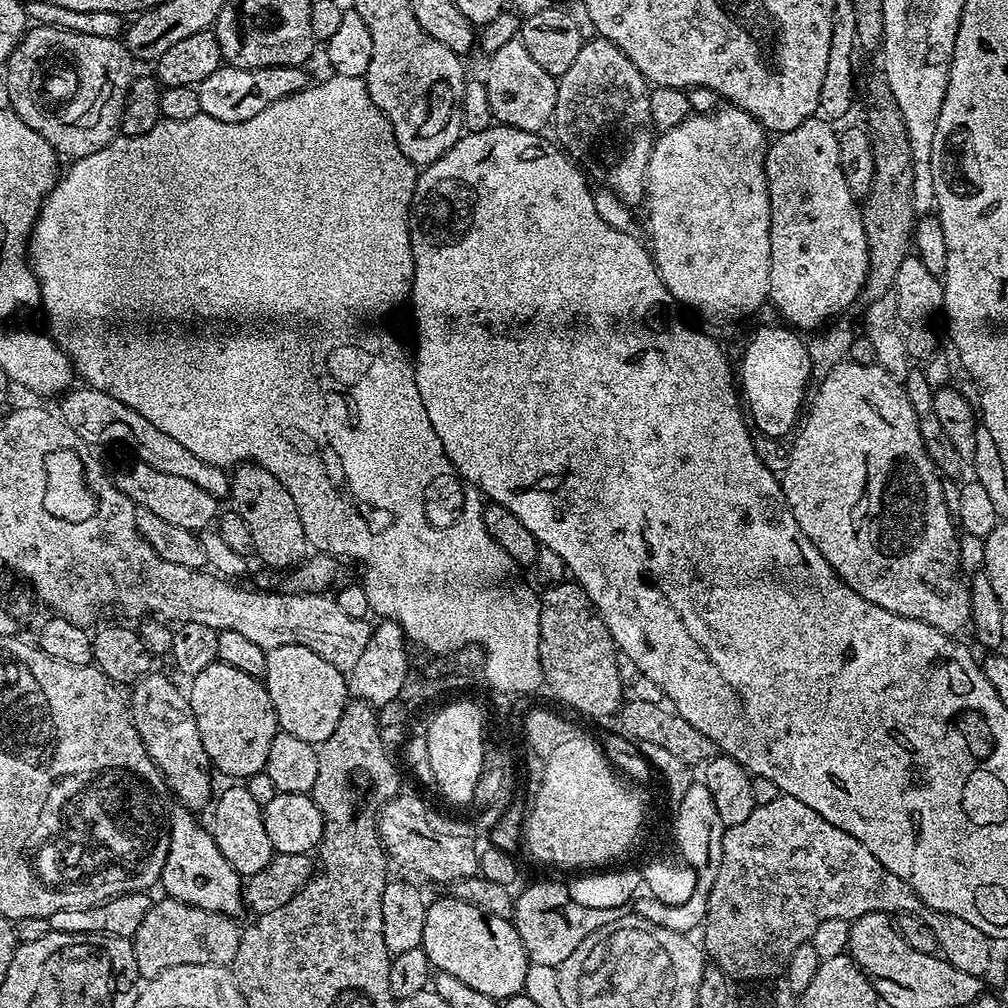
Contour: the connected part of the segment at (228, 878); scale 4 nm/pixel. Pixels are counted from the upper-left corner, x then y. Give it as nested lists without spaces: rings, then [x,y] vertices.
[[[176,806],[170,812],[170,846],[166,854],[166,866],[160,875],[160,884],[165,888],[167,895],[174,900],[181,900],[190,906],[198,906],[202,910],[217,912],[223,916],[239,917],[240,908],[245,907],[244,893],[242,891],[242,877],[222,858],[222,850],[218,850],[215,835],[208,832],[195,820],[197,818],[191,811],[183,806]]]

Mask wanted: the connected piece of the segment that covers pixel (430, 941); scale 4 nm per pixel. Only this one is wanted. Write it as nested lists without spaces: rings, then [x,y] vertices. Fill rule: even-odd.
[[[445,898],[428,904],[422,938],[424,952],[436,972],[454,974],[466,986],[501,1002],[524,992],[530,961],[511,919],[503,920],[461,900]]]

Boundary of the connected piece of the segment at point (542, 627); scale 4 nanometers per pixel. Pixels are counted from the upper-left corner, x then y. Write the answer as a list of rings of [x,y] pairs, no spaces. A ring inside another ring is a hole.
[[[561,582],[549,585],[544,592],[540,596],[539,649],[544,652],[547,691],[560,694],[558,702],[572,707],[575,713],[586,710],[587,719],[615,717],[624,704],[624,686],[620,652],[604,616],[580,584]]]

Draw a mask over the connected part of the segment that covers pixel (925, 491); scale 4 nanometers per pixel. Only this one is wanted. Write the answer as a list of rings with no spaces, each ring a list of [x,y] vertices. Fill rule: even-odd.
[[[849,358],[836,364],[826,374],[826,378],[815,385],[816,397],[807,405],[806,414],[798,431],[795,433],[796,441],[790,444],[788,454],[788,465],[782,473],[782,487],[784,497],[794,514],[794,522],[814,542],[818,554],[826,558],[828,565],[837,572],[866,602],[874,602],[874,606],[882,606],[882,610],[890,610],[890,614],[898,614],[902,618],[914,618],[914,622],[926,622],[926,626],[934,626],[934,630],[957,634],[969,627],[972,619],[970,610],[970,594],[968,593],[968,584],[960,570],[958,562],[958,546],[960,545],[960,536],[954,525],[954,518],[947,512],[946,502],[942,498],[942,486],[940,485],[941,473],[936,471],[936,465],[926,454],[926,446],[922,442],[922,434],[918,430],[918,418],[914,414],[914,406],[910,406],[910,398],[906,398],[906,390],[901,381],[895,380],[886,370],[882,370],[880,365],[875,362],[869,364],[859,364],[855,358]]]

